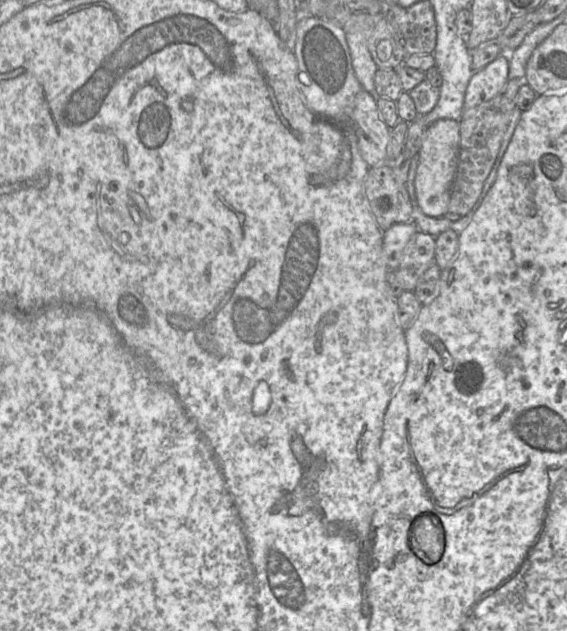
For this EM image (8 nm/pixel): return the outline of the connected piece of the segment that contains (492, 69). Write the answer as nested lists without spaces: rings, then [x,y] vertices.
[[[502,54],[487,66],[473,72],[465,94],[464,110],[475,108],[496,97],[508,80],[508,55]]]

